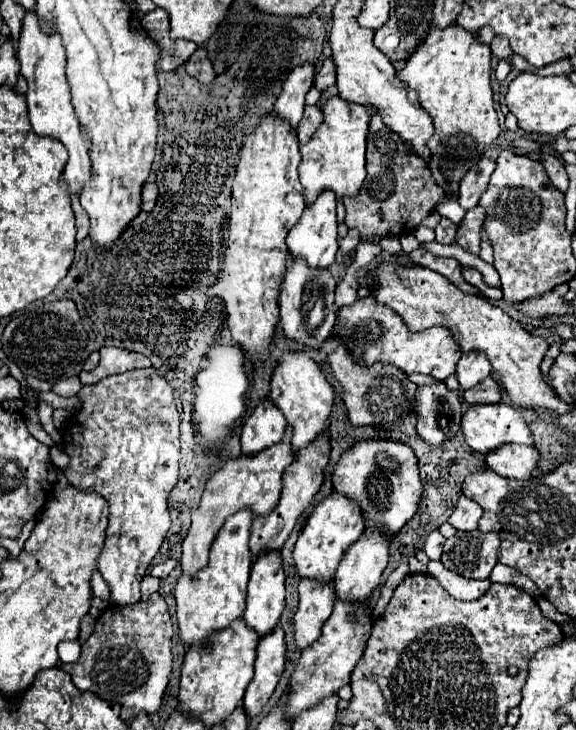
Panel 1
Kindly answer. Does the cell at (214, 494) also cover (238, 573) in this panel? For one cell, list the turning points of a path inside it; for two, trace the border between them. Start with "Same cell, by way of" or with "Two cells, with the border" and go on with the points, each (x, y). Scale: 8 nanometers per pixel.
Two cells, with the border (207, 564), (211, 545), (213, 545), (213, 541), (217, 538), (222, 524), (225, 524), (227, 519), (235, 515), (235, 513), (248, 510)

